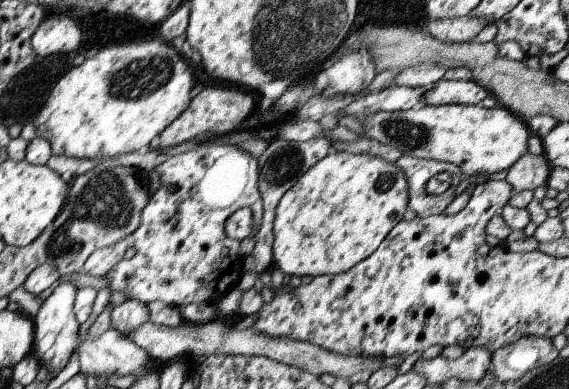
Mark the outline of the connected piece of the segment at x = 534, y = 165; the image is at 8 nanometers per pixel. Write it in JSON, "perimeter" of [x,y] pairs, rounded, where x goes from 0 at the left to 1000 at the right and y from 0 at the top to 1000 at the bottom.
{"perimeter":[[[956,391],[949,398],[924,393],[903,427],[896,427],[888,460],[903,496],[919,488],[937,494],[953,473],[961,473],[967,440],[968,429]]]}

